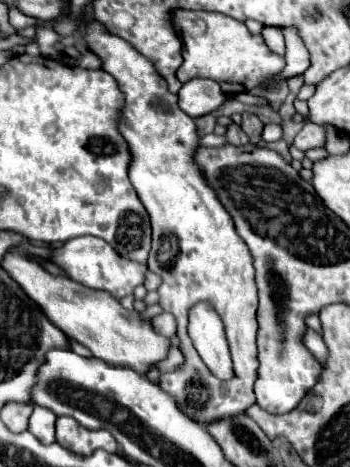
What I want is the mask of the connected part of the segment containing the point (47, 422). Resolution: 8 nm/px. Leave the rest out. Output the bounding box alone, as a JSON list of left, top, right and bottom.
[29,406,57,444]

